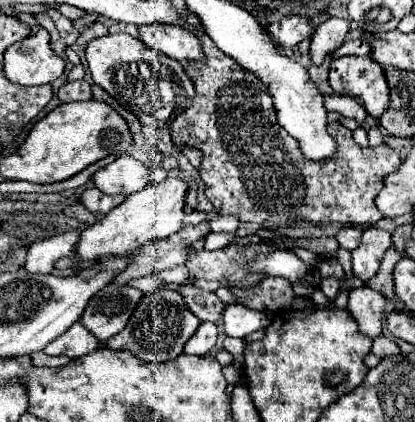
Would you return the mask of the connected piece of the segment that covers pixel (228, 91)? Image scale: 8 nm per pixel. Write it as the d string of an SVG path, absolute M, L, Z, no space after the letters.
M195 33L201 39L205 59L201 63L189 61L185 73L195 85L195 97L191 105L171 123L171 137L175 147L197 147L203 153L201 181L205 183L205 195L213 203L219 215L233 215L239 221L251 221L265 229L289 227L299 221L309 223L343 223L343 225L375 225L383 219L375 207L375 197L383 189L383 177L399 167L399 153L387 143L377 147L359 147L351 131L341 123L329 123L327 131L337 143L337 153L323 161L307 159L297 141L277 123L271 97L259 79L247 75L231 57L211 43L207 35Z

